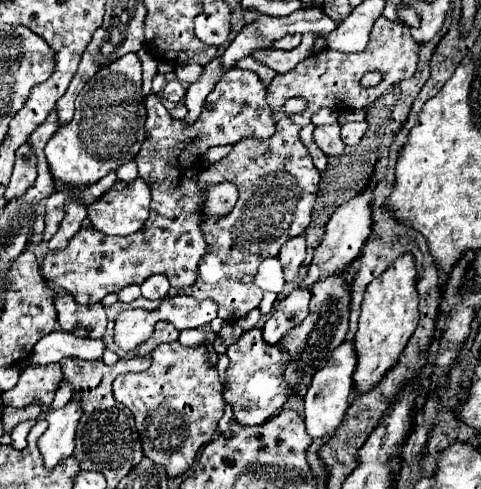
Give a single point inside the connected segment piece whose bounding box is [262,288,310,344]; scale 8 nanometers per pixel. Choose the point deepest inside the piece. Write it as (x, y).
(291, 311)

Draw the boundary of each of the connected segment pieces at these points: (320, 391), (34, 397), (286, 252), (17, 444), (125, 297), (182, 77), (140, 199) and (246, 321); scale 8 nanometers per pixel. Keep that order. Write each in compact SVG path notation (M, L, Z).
M344 342L332 352L332 358L328 360L328 364L314 374L312 384L310 384L310 388L308 388L306 396L304 396L304 420L306 420L308 434L312 438L330 440L332 434L336 432L336 428L342 426L346 410L350 406L350 396L354 392L354 382L352 382L354 368L356 368L354 344Z
M46 364L46 366L30 366L20 372L18 384L2 392L4 406L28 406L28 402L40 402L42 410L46 410L54 398L62 380L60 364Z
M296 236L296 238L288 240L288 244L282 246L278 258L280 258L282 268L284 268L284 278L292 280L298 274L300 264L306 258L306 240L304 240L304 236Z
M20 426L20 428L14 428L14 434L12 434L12 444L16 450L24 450L26 448L26 436L28 436L28 430L30 426Z
M133 284L120 290L118 293L118 300L124 303L130 303L140 296L140 286Z
M187 62L186 64L180 64L175 68L175 73L179 81L182 83L191 84L198 80L200 72L203 72L203 66L198 66L198 63Z
M142 178L130 184L116 182L102 198L88 206L92 226L104 234L128 236L136 232L150 214L150 188Z
M254 308L254 310L250 310L244 318L240 318L236 324L238 324L242 330L250 330L250 328L254 328L254 326L260 322L260 318L262 318L260 308Z

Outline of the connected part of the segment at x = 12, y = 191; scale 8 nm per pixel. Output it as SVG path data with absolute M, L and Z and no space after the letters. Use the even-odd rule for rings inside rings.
M22 144L16 150L16 164L10 178L10 184L6 188L6 200L12 200L16 196L22 196L36 180L36 158L32 156L30 144Z

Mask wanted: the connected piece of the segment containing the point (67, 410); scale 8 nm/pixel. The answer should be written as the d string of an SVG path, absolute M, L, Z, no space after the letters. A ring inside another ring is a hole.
M72 398L64 408L48 414L48 430L38 438L38 450L44 460L46 472L52 472L56 464L70 458L74 450L76 424L80 420L80 404Z

